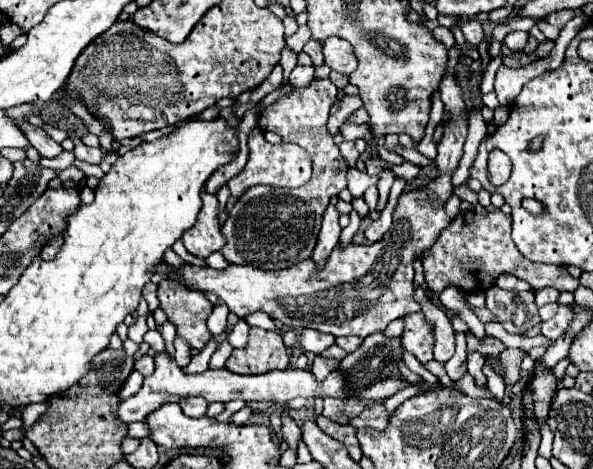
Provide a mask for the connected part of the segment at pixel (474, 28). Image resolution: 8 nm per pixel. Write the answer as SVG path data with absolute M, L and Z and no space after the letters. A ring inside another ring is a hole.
M465 20L461 24L461 30L465 34L465 40L467 44L471 46L479 46L483 42L483 28L481 28L481 22L479 20Z

